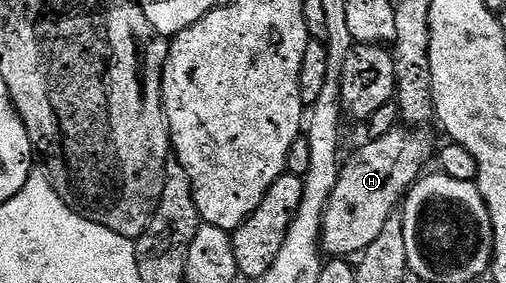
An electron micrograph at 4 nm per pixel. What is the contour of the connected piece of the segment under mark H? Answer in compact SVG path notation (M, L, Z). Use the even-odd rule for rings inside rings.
M397 128L386 132L386 136L365 141L361 150L349 158L347 155L324 213L320 245L325 255L359 256L378 240L386 220L397 213L396 205L420 181L426 170L424 165L431 158L433 161L432 142L424 133L420 128Z

